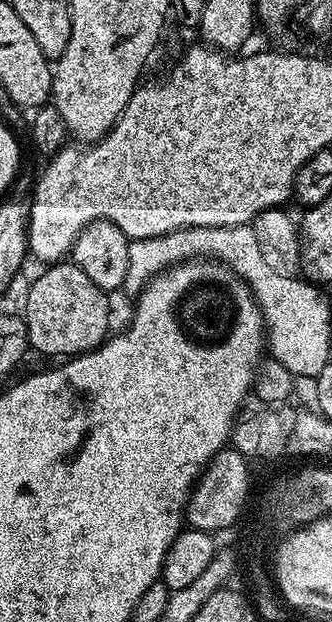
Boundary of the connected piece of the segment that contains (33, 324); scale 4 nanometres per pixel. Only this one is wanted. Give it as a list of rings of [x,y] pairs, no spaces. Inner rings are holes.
[[[54,263],[43,268],[36,280],[31,283],[28,294],[28,305],[24,314],[24,320],[29,337],[29,348],[35,353],[47,353],[54,357],[57,353],[62,355],[77,355],[89,353],[98,348],[103,341],[107,340],[110,329],[110,301],[108,293],[102,290],[85,275],[80,267],[73,263]]]

